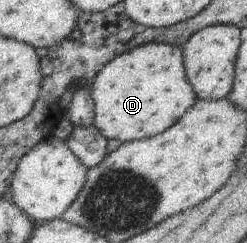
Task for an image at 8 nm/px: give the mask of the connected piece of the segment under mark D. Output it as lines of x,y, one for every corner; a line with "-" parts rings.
163,43
146,44
118,56
99,71
90,90
95,103
93,125
107,140
121,143
167,132
198,100
186,73
182,48

